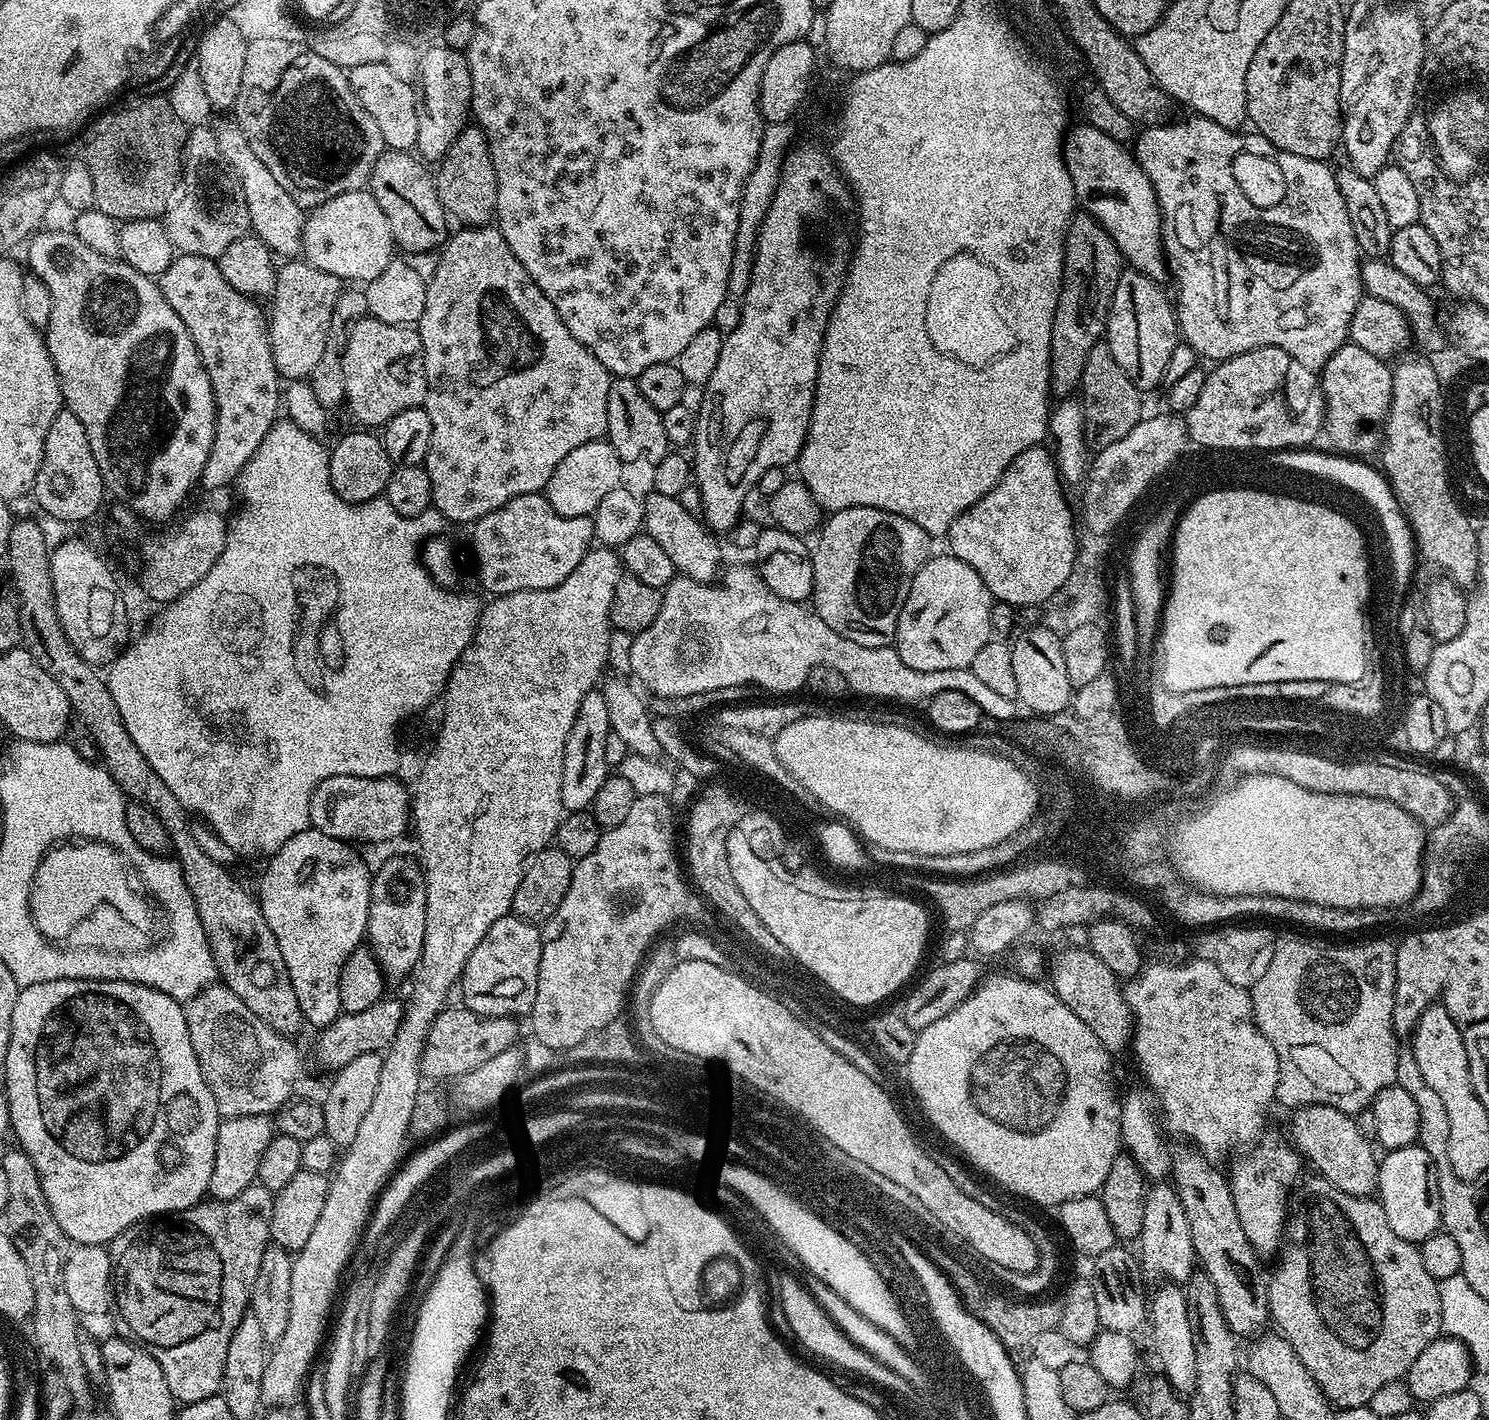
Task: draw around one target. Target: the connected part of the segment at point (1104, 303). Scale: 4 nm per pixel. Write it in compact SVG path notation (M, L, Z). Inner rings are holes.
M1073 215L1064 231L1064 281L1058 294L1052 327L1051 391L1055 395L1057 392L1057 397L1067 397L1071 388L1081 387L1086 358L1105 335L1108 311L1121 273L1122 257L1114 238L1106 234L1104 227L1093 216Z

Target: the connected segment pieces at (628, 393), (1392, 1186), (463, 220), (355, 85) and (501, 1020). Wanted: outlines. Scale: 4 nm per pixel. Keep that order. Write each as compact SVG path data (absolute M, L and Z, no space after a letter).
M631 376L615 377L610 386L610 395L606 398L606 439L625 465L655 466L670 451L662 413L642 398L642 390Z
M1419 1143L1399 1148L1393 1152L1385 1151L1379 1161L1378 1170L1378 1199L1386 1210L1386 1222L1390 1222L1390 1230L1398 1234L1398 1238L1406 1238L1411 1244L1419 1245L1421 1240L1430 1238L1434 1233L1441 1231L1440 1222L1440 1180L1432 1173L1433 1153Z
M466 126L454 138L450 150L446 150L444 159L439 161L434 179L436 193L445 213L457 225L469 228L483 228L493 223L498 202L498 182L492 165L492 155L484 137L484 131L478 126Z
M371 64L370 66L354 66L347 69L348 84L360 105L378 122L378 130L382 134L385 145L392 150L408 150L416 143L418 136L418 92L409 81L398 78L390 70L390 66Z
M463 1006L445 1007L433 1022L424 1047L422 1072L428 1076L459 1078L470 1070L478 1070L482 1062L490 1062L507 1048L517 1047L521 1021L515 1016L479 1016Z

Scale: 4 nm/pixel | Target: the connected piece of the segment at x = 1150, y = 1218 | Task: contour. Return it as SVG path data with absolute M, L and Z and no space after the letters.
M1171 1183L1153 1184L1156 1185L1153 1188L1151 1185L1144 1193L1142 1230L1138 1237L1138 1245L1140 1244L1138 1259L1143 1271L1149 1277L1161 1276L1159 1279L1164 1282L1187 1282L1192 1276L1197 1259L1190 1238L1190 1222L1186 1222L1186 1210L1182 1210L1182 1202Z

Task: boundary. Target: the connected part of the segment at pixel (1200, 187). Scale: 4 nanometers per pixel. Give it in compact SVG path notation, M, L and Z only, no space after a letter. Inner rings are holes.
M1188 114L1185 120L1168 123L1145 127L1141 131L1144 133L1135 137L1134 155L1146 178L1150 178L1152 183L1156 207L1162 217L1166 263L1171 275L1176 275L1176 280L1180 283L1176 298L1174 296L1174 309L1183 343L1189 344L1199 357L1206 356L1211 362L1228 360L1246 350L1274 346L1286 350L1286 354L1290 354L1299 367L1301 364L1304 368L1323 369L1324 363L1349 339L1350 322L1354 318L1354 312L1358 310L1361 296L1365 295L1362 253L1354 238L1354 226L1350 226L1346 202L1342 202L1342 190L1338 190L1336 172L1328 169L1329 165L1323 160L1311 160L1298 154L1273 150L1272 143L1263 136L1251 134L1252 136L1244 137L1240 136L1244 134L1234 134L1233 129L1218 126L1218 122L1205 116Z

